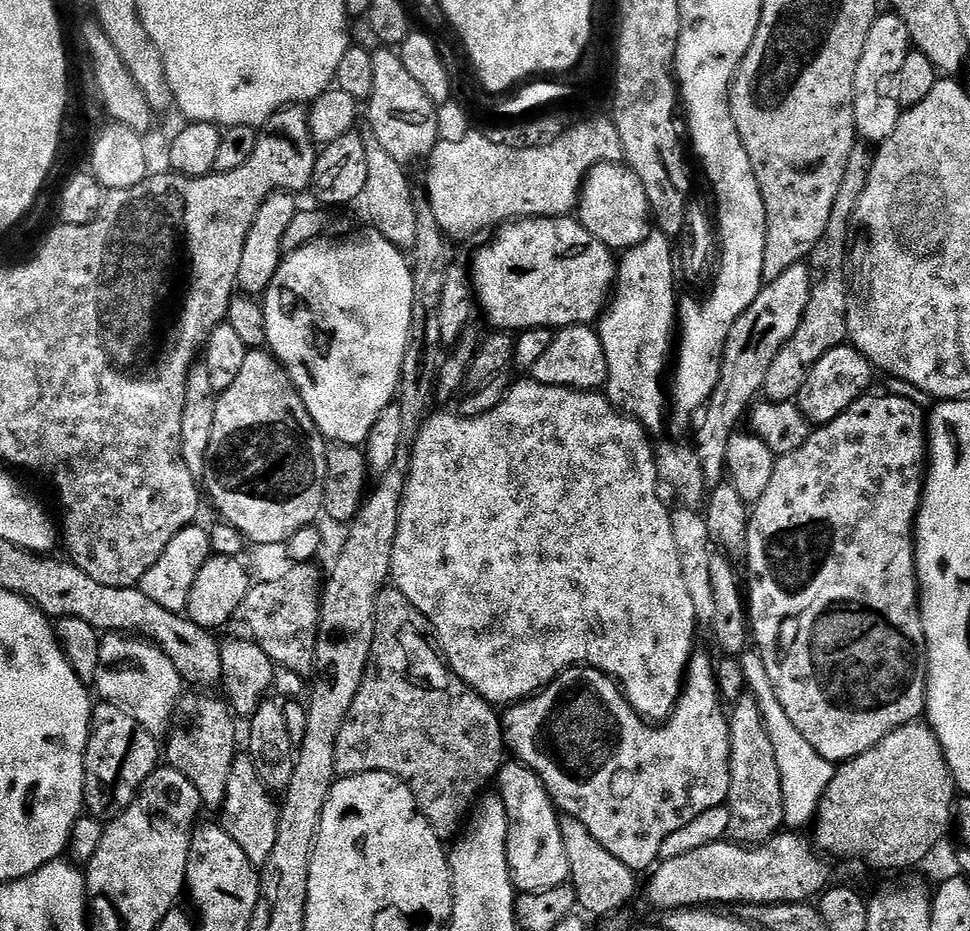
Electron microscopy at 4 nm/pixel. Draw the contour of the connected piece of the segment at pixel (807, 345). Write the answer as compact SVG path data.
M858 142L850 150L850 158L846 158L846 174L842 174L842 186L838 186L838 198L834 198L834 210L830 210L830 222L826 222L826 231L822 238L812 248L812 253L807 258L807 265L812 271L812 289L810 290L810 302L806 302L806 314L802 314L802 322L798 322L798 330L794 330L794 336L786 346L778 350L778 358L774 358L774 363L770 370L766 370L764 379L763 395L774 402L795 401L798 390L802 390L806 382L806 374L814 370L814 362L822 358L830 350L834 350L839 344L845 343L848 334L848 280L844 277L844 259L848 256L848 231L854 225L854 213L858 202L862 198L862 190L866 190L866 182L870 178L872 169L873 149L867 143Z

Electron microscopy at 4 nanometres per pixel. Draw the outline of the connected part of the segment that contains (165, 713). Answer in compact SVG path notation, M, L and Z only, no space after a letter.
M108 634L100 642L100 661L95 691L100 691L99 699L109 704L124 708L151 736L163 737L172 723L172 713L176 711L176 701L182 695L182 678L170 662L168 655L147 638L136 634Z

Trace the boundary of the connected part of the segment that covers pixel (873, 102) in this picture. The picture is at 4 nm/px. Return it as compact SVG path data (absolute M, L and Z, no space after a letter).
M877 15L870 26L870 34L866 34L866 46L862 49L862 59L858 62L858 70L854 70L854 126L857 137L872 146L883 144L890 134L894 134L894 126L898 126L902 111L898 102L898 70L902 70L912 48L912 39L906 30L906 22L902 22L898 15L887 15Z

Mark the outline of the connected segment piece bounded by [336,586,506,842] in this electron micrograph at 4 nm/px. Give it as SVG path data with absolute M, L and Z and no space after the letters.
M395 586L385 587L384 591L380 593L380 597L376 600L376 629L374 630L372 653L368 659L368 672L364 676L362 686L354 694L353 705L350 706L348 717L345 718L344 725L338 734L338 742L336 743L337 777L353 776L354 774L362 774L363 772L389 772L390 774L394 774L414 794L416 805L420 808L420 813L432 823L432 829L437 838L445 842L451 841L461 831L462 821L469 815L474 801L487 789L484 787L491 780L493 783L499 777L500 768L506 763L504 730L501 717L498 715L498 712L496 716L496 712L497 709L493 705L489 704L487 700L482 699L474 689L466 686L466 682L462 682L452 673L452 669L448 667L443 655L434 647L433 641L426 631L424 615Z

